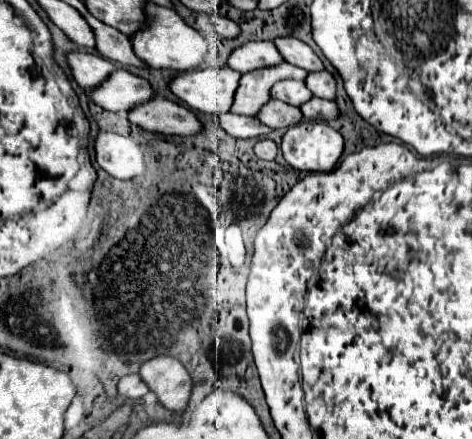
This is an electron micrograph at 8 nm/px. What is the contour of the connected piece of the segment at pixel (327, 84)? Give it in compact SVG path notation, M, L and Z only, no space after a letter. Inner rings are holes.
M314 71L308 73L308 77L304 79L306 87L312 91L312 95L322 97L322 99L334 99L336 93L336 81L328 71Z

